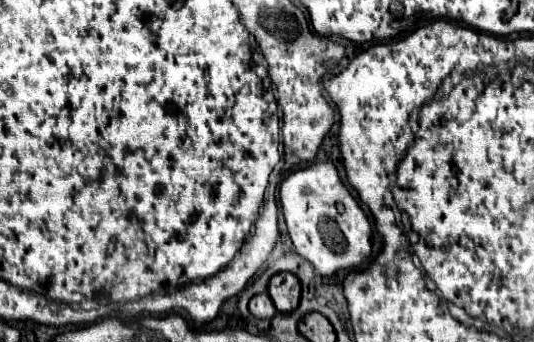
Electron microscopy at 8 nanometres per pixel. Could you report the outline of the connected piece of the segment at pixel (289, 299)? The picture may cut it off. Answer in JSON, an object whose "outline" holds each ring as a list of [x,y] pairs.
{"outline":[[[279,272],[269,280],[269,296],[277,310],[295,310],[301,296],[301,282],[291,272]]]}

